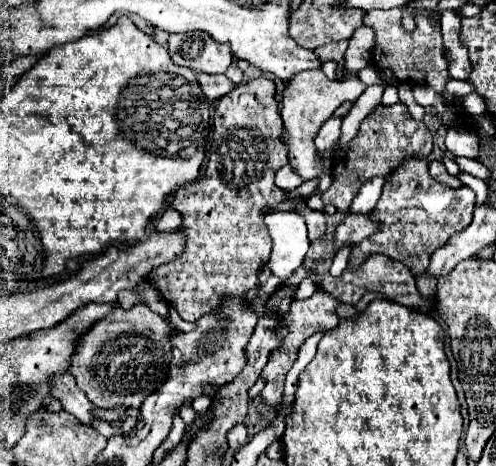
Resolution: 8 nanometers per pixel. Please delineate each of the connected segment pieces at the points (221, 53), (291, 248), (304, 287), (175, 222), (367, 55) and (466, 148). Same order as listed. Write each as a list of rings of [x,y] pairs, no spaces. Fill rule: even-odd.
[[[171,33],[167,41],[167,51],[173,63],[189,67],[193,71],[219,75],[231,65],[229,43],[215,43],[205,33]]]
[[[277,211],[265,215],[265,225],[273,237],[269,267],[275,277],[285,281],[301,267],[309,249],[305,219],[297,211]]]
[[[305,278],[303,281],[301,281],[297,293],[295,295],[295,300],[299,299],[307,299],[311,297],[314,292],[317,290],[317,285],[314,281],[312,281],[310,278]]]
[[[165,209],[165,213],[157,221],[157,231],[169,233],[169,231],[175,231],[179,225],[181,225],[181,215],[177,215],[175,209]]]
[[[361,25],[359,31],[353,33],[349,39],[349,49],[345,53],[345,73],[353,73],[371,65],[371,51],[375,45],[375,31],[367,25]]]
[[[449,129],[447,137],[445,137],[445,145],[453,155],[461,155],[461,157],[469,157],[475,161],[479,159],[479,135],[473,129]]]

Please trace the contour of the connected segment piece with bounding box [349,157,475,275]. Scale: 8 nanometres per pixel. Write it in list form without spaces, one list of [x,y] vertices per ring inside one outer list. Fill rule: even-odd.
[[[405,157],[405,161],[397,165],[397,171],[385,177],[381,199],[371,213],[371,219],[379,223],[379,227],[371,237],[351,249],[349,269],[359,269],[365,263],[365,257],[381,253],[389,259],[397,259],[407,265],[413,275],[421,275],[429,265],[431,253],[445,245],[451,235],[463,231],[471,223],[473,205],[473,189],[449,189],[431,179],[427,159]]]

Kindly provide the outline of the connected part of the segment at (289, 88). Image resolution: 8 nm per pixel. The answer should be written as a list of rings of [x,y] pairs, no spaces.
[[[319,69],[301,71],[285,85],[283,109],[281,109],[285,129],[283,129],[281,139],[289,147],[289,165],[295,169],[295,173],[303,181],[317,179],[325,171],[329,171],[329,159],[321,159],[315,147],[315,135],[319,133],[321,125],[333,115],[333,111],[341,103],[357,101],[365,89],[367,85],[359,79],[359,75],[347,75],[341,81],[333,81],[333,79],[327,79],[327,75]]]

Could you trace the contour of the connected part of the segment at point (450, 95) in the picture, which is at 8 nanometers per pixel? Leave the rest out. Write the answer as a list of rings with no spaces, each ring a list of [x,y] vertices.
[[[449,79],[449,81],[445,83],[445,93],[443,93],[443,99],[451,105],[455,99],[459,99],[459,97],[463,97],[463,95],[471,93],[471,91],[473,91],[473,85],[469,85],[469,83],[465,83],[465,81]]]

